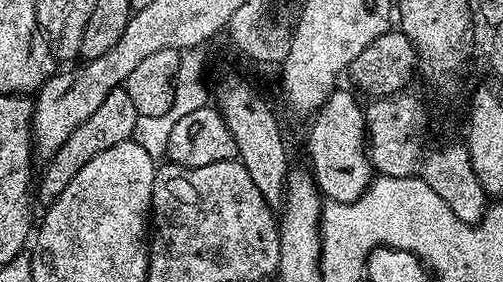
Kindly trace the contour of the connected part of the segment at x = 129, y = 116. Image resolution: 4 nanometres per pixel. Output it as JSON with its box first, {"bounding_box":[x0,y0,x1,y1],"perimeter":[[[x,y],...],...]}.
{"bounding_box":[37,88,139,204],"perimeter":[[[126,88],[109,92],[109,96],[101,100],[101,108],[97,108],[97,112],[93,112],[93,116],[89,116],[89,120],[85,120],[85,124],[81,124],[81,128],[77,128],[77,132],[73,132],[73,136],[69,136],[65,144],[61,144],[61,148],[57,148],[53,157],[46,159],[44,166],[47,167],[39,178],[39,186],[37,178],[38,201],[40,198],[43,204],[55,202],[57,196],[61,196],[65,188],[69,188],[69,180],[73,180],[73,176],[77,176],[77,172],[81,172],[81,168],[85,168],[85,164],[93,160],[93,156],[128,141],[135,133],[138,119],[139,113],[137,108],[133,108],[133,100],[129,100]]]}

